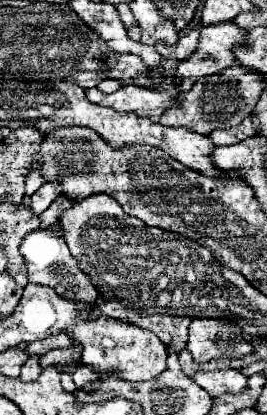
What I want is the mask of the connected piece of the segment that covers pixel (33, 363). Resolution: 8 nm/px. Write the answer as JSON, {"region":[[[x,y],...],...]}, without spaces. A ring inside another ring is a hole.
{"region":[[[31,355],[31,357],[27,359],[27,363],[23,365],[19,379],[21,379],[21,381],[25,381],[25,383],[29,383],[29,381],[35,381],[35,377],[39,377],[39,373],[41,373],[39,357],[37,357],[37,355]]]}

